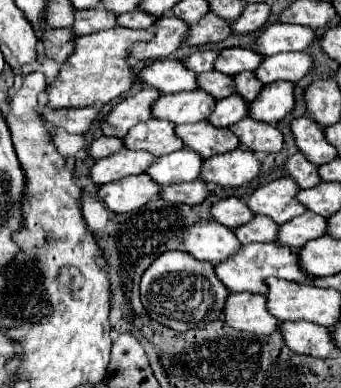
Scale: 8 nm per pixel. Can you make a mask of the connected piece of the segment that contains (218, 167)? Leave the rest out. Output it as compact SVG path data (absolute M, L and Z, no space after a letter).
M236 149L210 157L202 165L202 181L216 183L222 187L240 187L254 181L260 175L262 163L250 149Z

